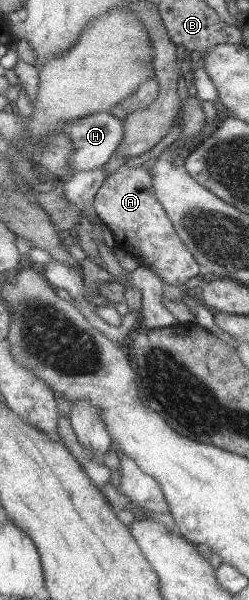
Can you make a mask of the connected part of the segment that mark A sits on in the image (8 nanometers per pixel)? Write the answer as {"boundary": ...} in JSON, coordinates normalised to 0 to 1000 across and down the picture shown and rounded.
{"boundary":[[[582,275],[530,280],[478,277],[426,293],[378,323],[378,352],[390,363],[442,383],[462,410],[522,425],[643,463],[659,472],[743,483],[755,465],[819,453],[723,402],[659,347],[618,328],[610,300]]]}

